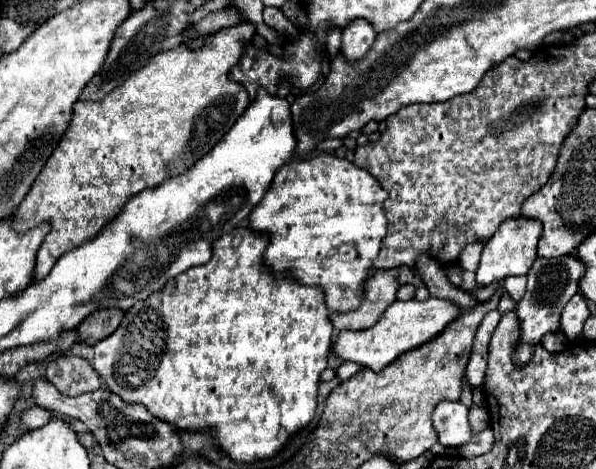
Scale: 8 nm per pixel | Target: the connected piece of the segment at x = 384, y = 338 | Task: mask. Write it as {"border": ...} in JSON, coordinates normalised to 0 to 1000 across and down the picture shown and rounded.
{"border":[[[721,633],[718,642],[664,642],[651,655],[651,663],[641,667],[641,676],[611,706],[570,706],[560,727],[560,753],[574,761],[577,770],[597,770],[624,791],[641,791],[648,778],[654,778],[661,765],[668,765],[674,753],[691,748],[721,723],[728,714],[738,714],[762,680],[772,672],[772,650],[752,638],[732,638]]]}

